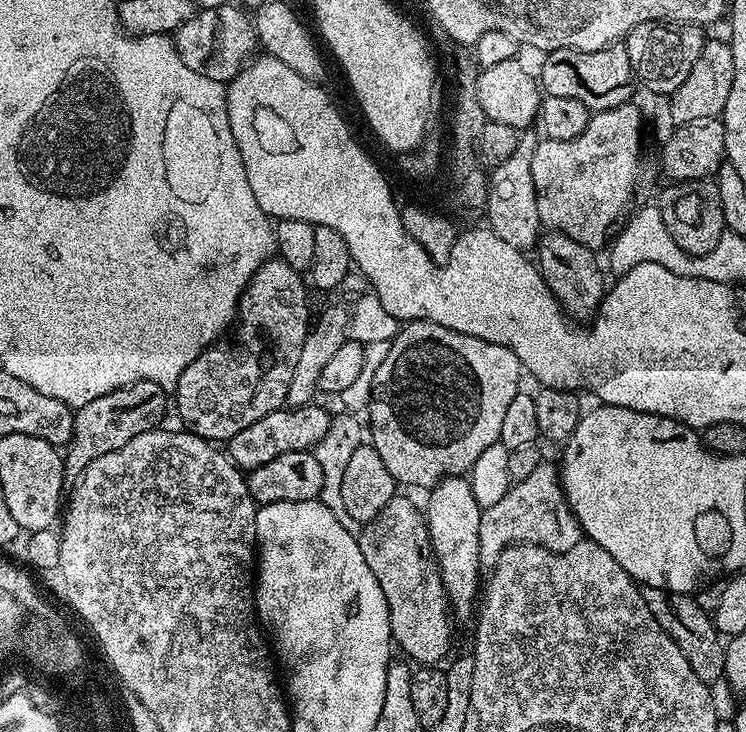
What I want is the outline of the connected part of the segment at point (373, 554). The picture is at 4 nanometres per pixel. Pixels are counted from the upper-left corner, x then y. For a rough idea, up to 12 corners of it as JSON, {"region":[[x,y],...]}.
{"region":[[394,495],[358,539],[393,645],[439,665],[447,603],[428,604],[434,564],[425,513]]}

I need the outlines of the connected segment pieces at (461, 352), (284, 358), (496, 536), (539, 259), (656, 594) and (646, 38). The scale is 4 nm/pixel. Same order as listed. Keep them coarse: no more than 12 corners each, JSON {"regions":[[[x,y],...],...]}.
{"regions":[[[409,320],[366,400],[397,485],[471,473],[522,369]],[[277,256],[233,338],[173,389],[187,431],[224,444],[287,403],[310,331],[303,275]],[[541,463],[478,522],[491,570],[512,544],[551,552],[582,538],[560,469]],[[551,230],[534,263],[560,307],[591,321],[606,295],[597,253]],[[645,587],[654,622],[703,684],[724,680],[715,619],[680,590]],[[649,22],[623,41],[652,92],[686,82],[706,39],[698,24]]]}

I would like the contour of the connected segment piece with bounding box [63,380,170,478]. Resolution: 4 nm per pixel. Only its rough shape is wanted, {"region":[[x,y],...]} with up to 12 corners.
{"region":[[139,380],[75,409],[65,477],[165,423],[170,400]]}

